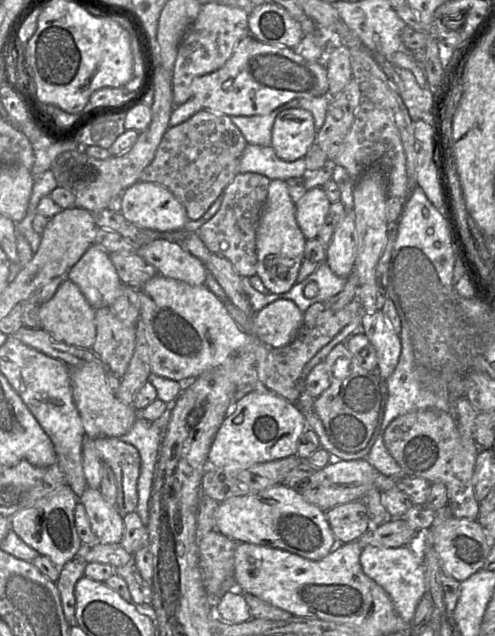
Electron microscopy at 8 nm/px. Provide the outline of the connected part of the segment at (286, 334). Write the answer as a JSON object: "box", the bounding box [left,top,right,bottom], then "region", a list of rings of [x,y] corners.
{"box":[224,298,304,348],"region":[[[228,298],[224,304],[241,330],[269,348],[291,343],[303,324],[304,313],[292,300],[277,300],[253,315],[246,315]]]}

